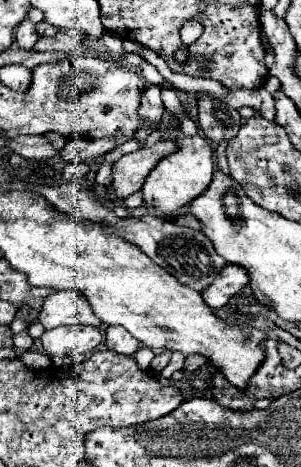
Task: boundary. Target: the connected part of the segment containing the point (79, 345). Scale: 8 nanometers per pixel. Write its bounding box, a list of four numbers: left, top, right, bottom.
[41,326,103,356]

